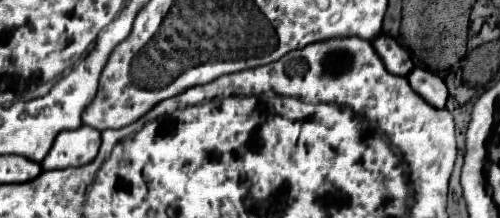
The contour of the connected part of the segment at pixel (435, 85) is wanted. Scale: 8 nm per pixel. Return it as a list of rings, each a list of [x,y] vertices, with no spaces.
[[[414,68],[414,72],[410,72],[410,76],[408,76],[408,82],[434,108],[444,108],[446,106],[448,88],[446,88],[446,84],[440,76],[432,74],[432,72],[426,72],[422,68]]]

